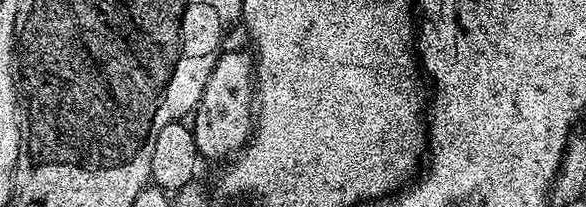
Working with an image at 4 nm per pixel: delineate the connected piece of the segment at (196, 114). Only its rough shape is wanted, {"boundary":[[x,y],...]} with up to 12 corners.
{"boundary":[[223,50],[192,112],[203,160],[229,160],[256,126],[256,59]]}

